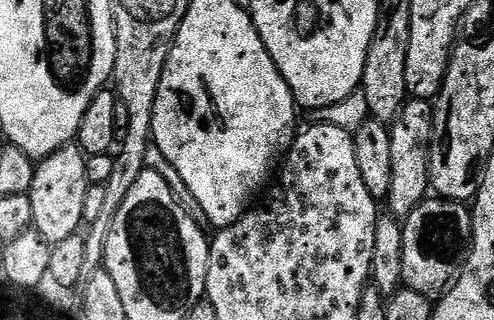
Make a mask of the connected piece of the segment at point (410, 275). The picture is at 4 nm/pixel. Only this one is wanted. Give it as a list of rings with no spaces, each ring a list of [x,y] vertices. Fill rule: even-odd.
[[[432,196],[403,219],[403,285],[433,300],[439,299],[464,269],[472,241],[472,212],[463,201],[445,201]]]

